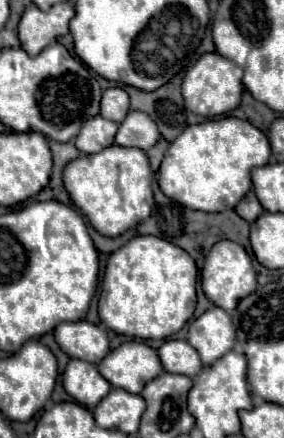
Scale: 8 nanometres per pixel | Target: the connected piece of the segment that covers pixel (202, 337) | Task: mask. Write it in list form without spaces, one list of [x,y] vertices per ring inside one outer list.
[[[217,306],[203,312],[189,326],[187,342],[199,352],[203,366],[211,366],[211,362],[219,360],[235,344],[235,326],[229,312]]]

